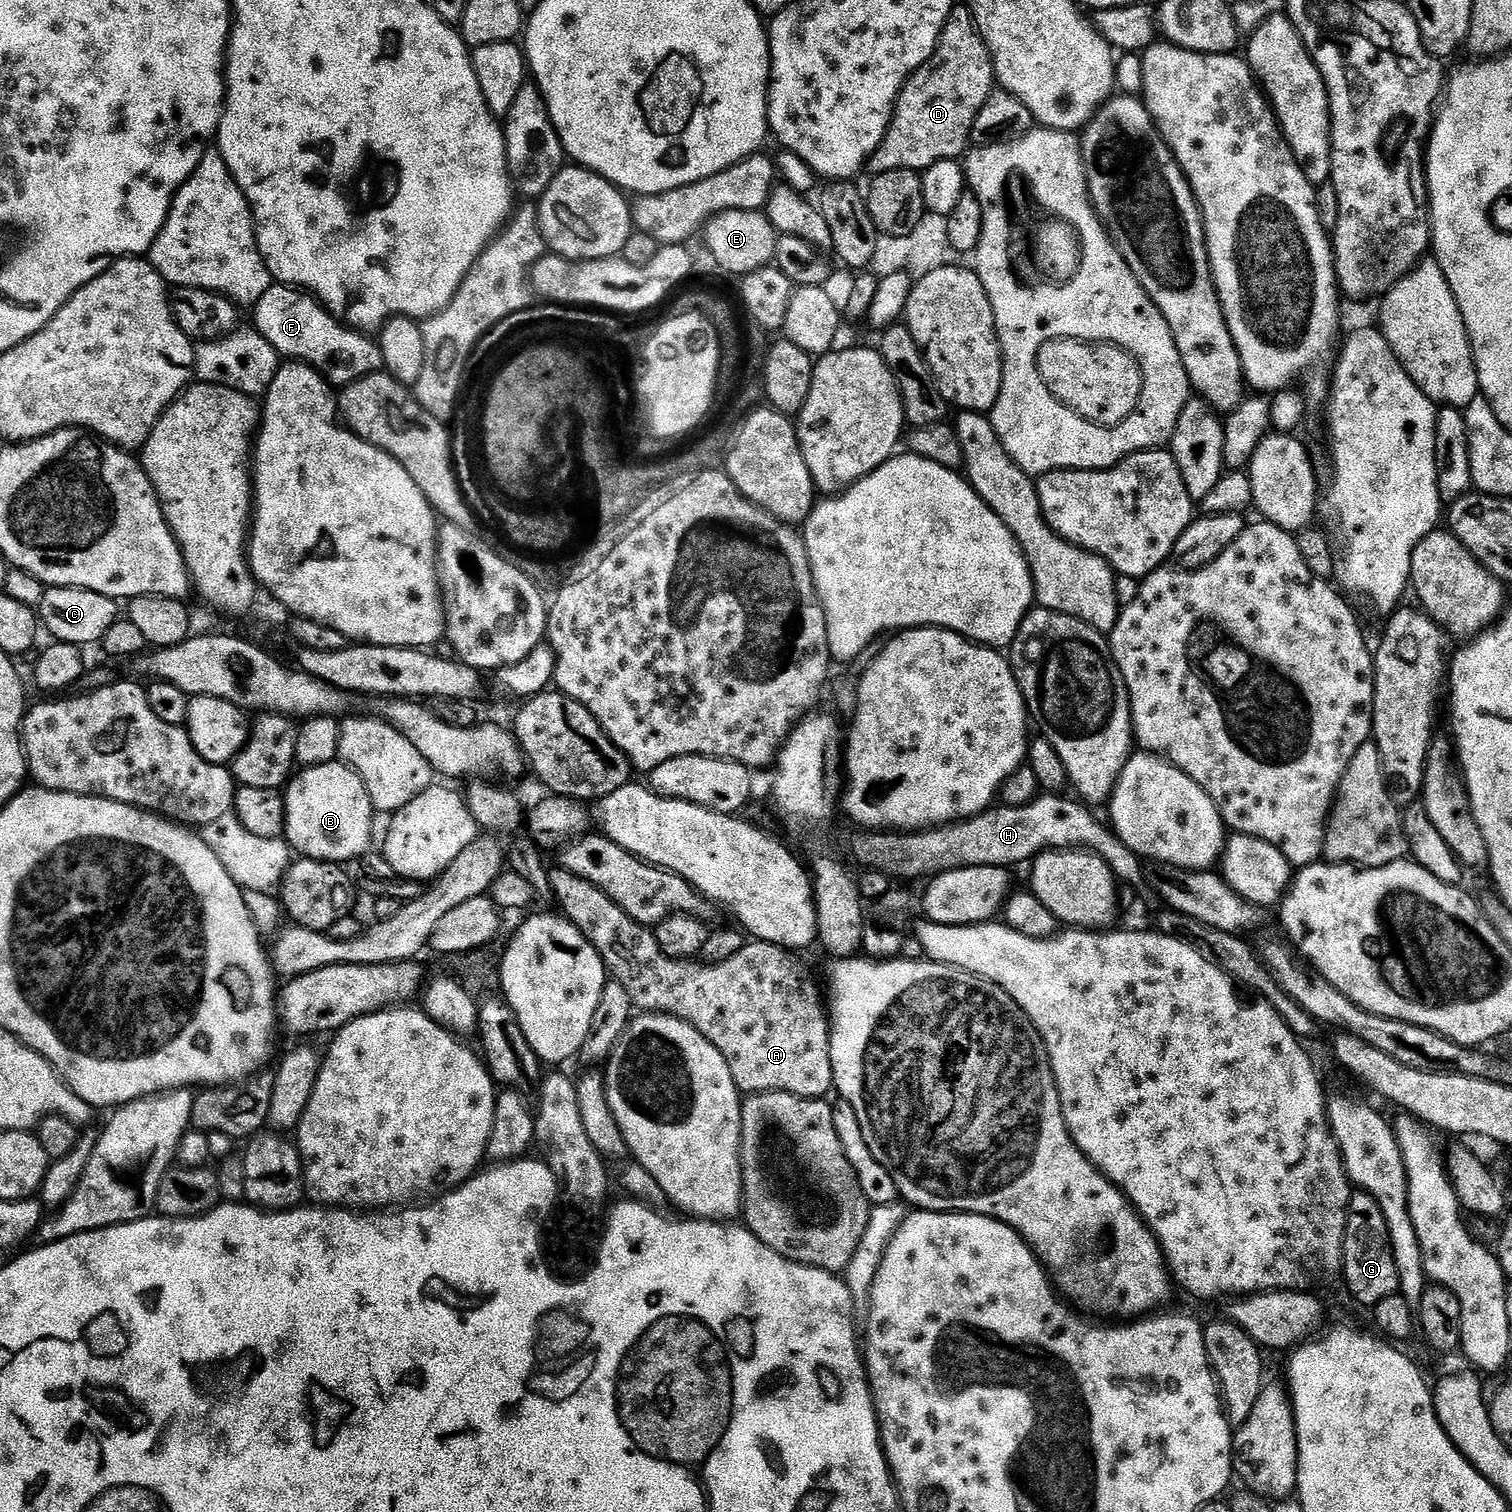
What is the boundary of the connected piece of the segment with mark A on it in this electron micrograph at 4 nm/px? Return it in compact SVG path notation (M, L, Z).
M559 866L553 867L548 876L554 900L560 903L559 911L568 917L571 924L578 926L582 934L586 934L594 950L598 950L604 959L604 967L611 979L622 982L633 1005L641 1013L662 1012L694 1026L694 1030L698 1030L698 1034L702 1034L702 1038L706 1038L720 1051L722 1058L726 1058L726 1066L730 1066L730 1074L741 1093L789 1092L795 1096L819 1099L833 1089L835 1080L829 1048L831 1027L825 1005L824 1008L822 1006L824 1000L807 970L792 957L795 955L789 949L748 942L738 950L738 954L734 954L734 958L726 958L726 962L706 964L695 959L675 960L660 949L656 933L649 925L630 918L630 914L626 914L626 910L622 910L622 906L615 904L605 892L598 890L594 882L578 874L570 874L570 870Z

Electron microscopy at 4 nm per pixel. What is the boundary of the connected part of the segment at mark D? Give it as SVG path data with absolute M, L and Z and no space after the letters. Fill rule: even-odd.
M957 6L948 15L934 54L904 83L892 109L892 121L866 168L875 174L909 168L918 173L934 162L965 155L972 138L974 118L997 87L992 56L967 6Z

